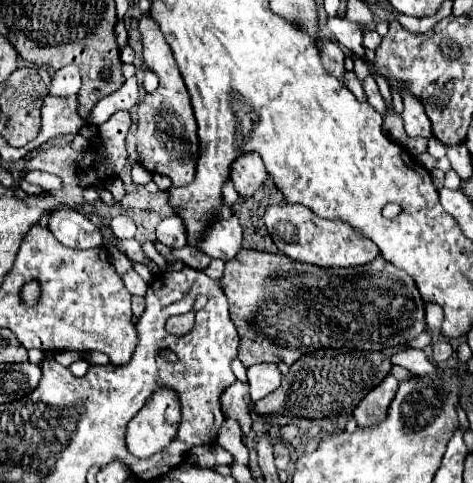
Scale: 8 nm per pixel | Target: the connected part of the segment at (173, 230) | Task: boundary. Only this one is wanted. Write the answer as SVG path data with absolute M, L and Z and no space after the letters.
M169 216L157 226L157 240L169 248L183 248L187 244L187 230L179 216Z

